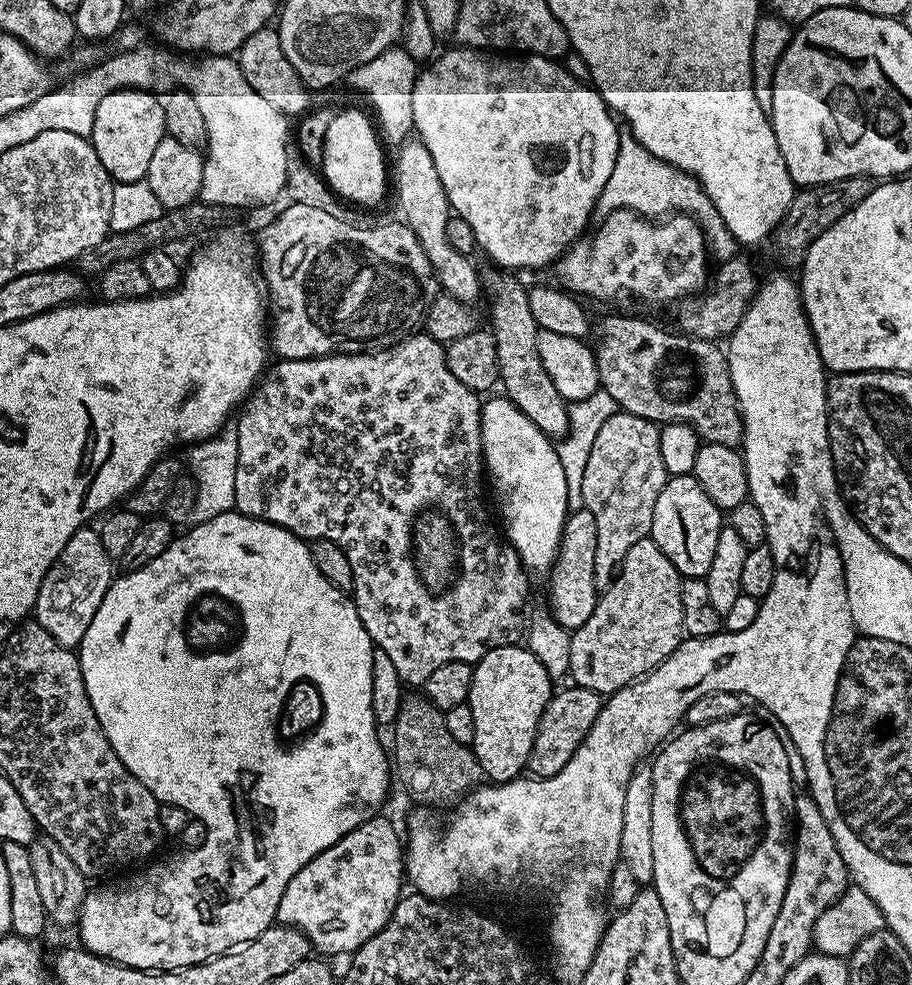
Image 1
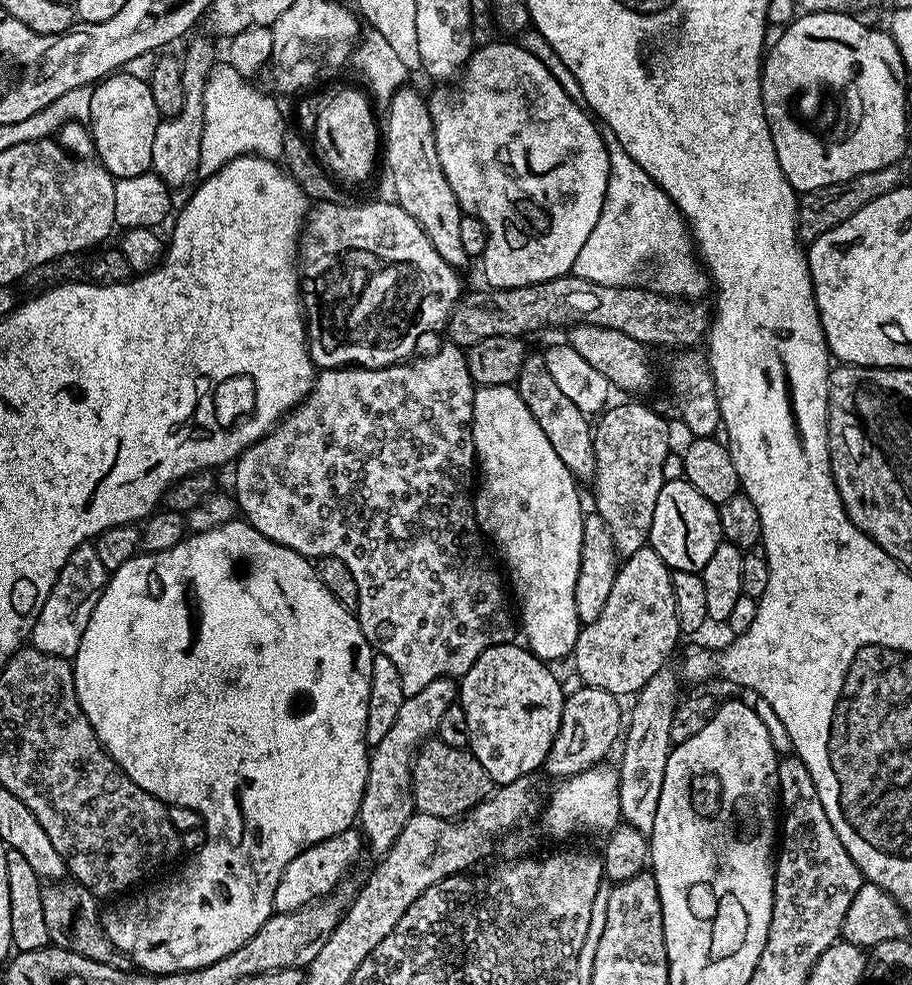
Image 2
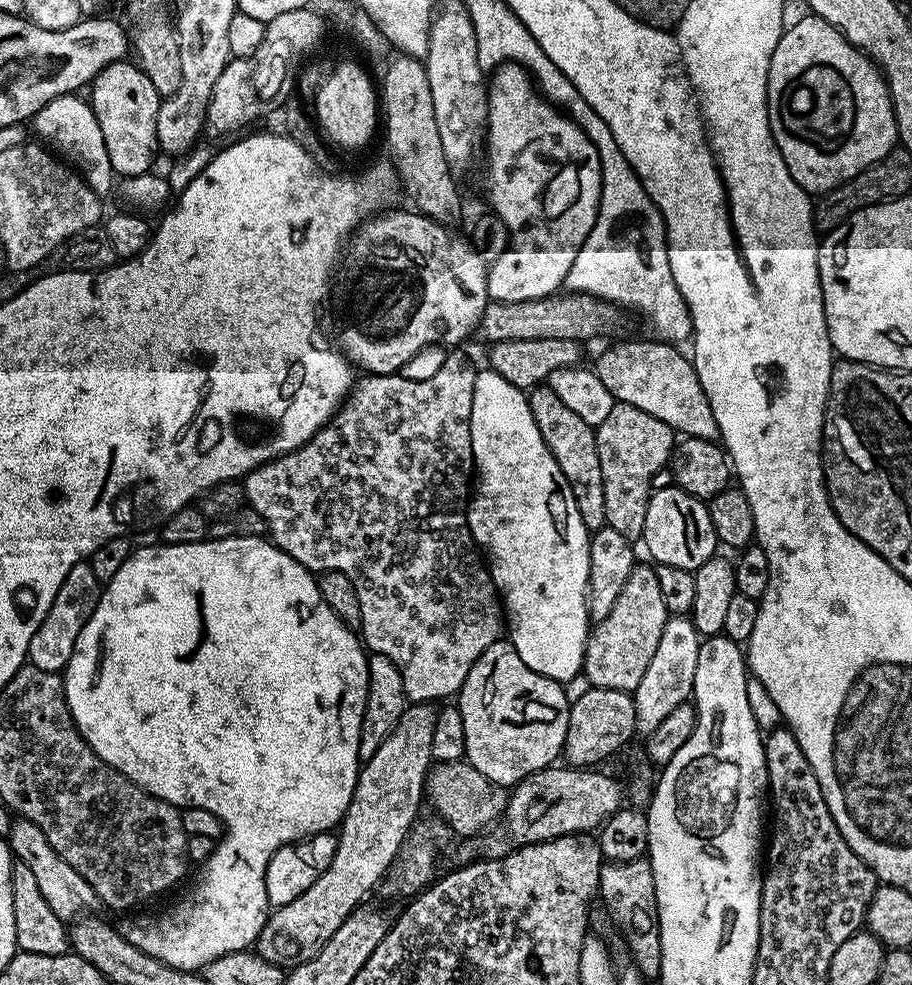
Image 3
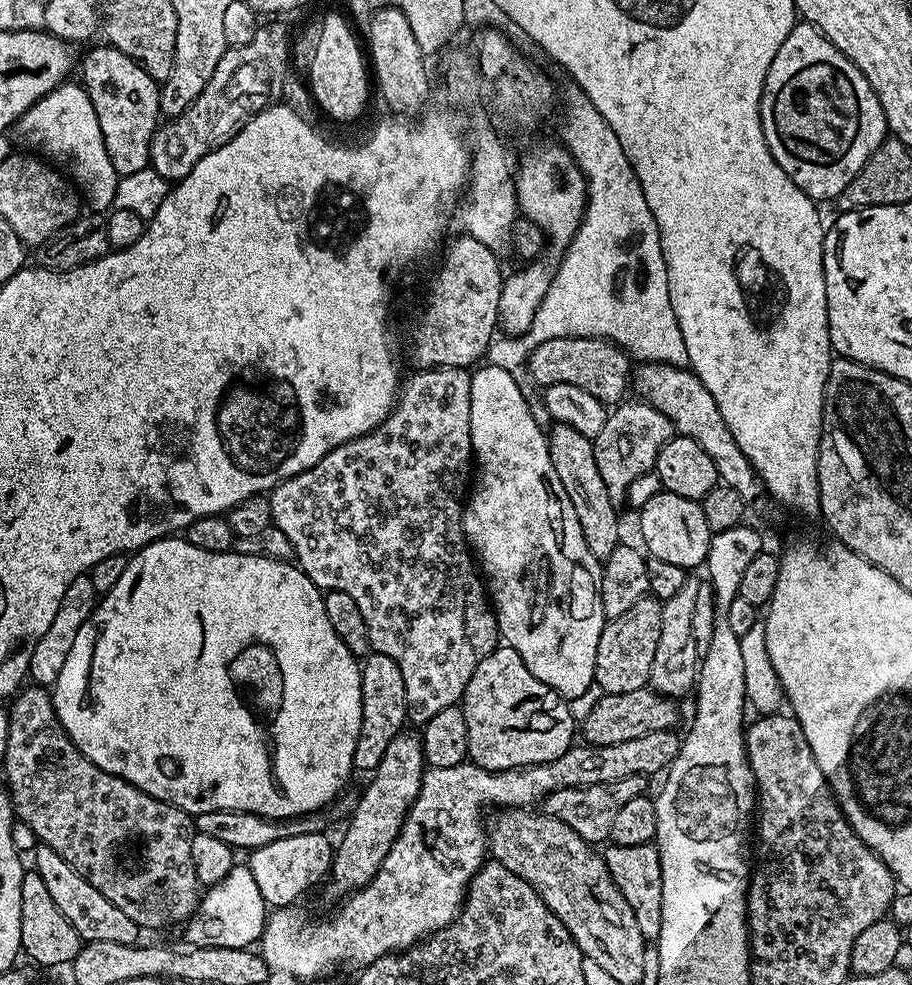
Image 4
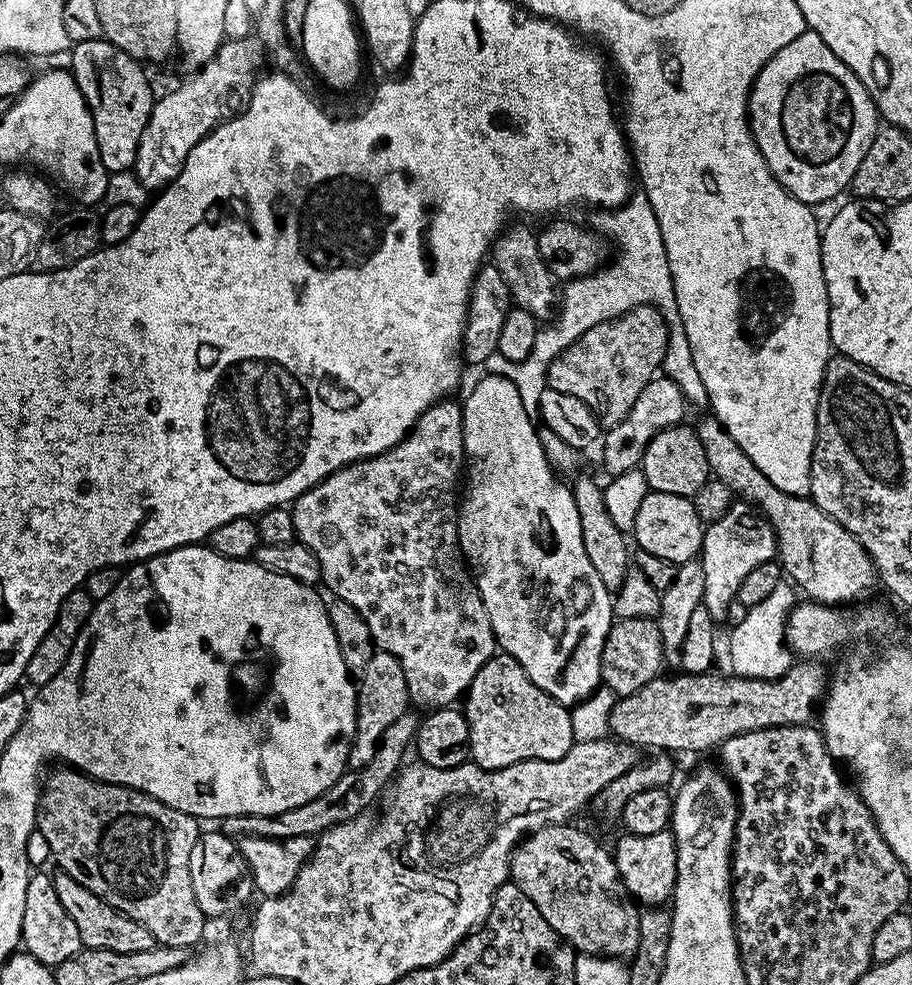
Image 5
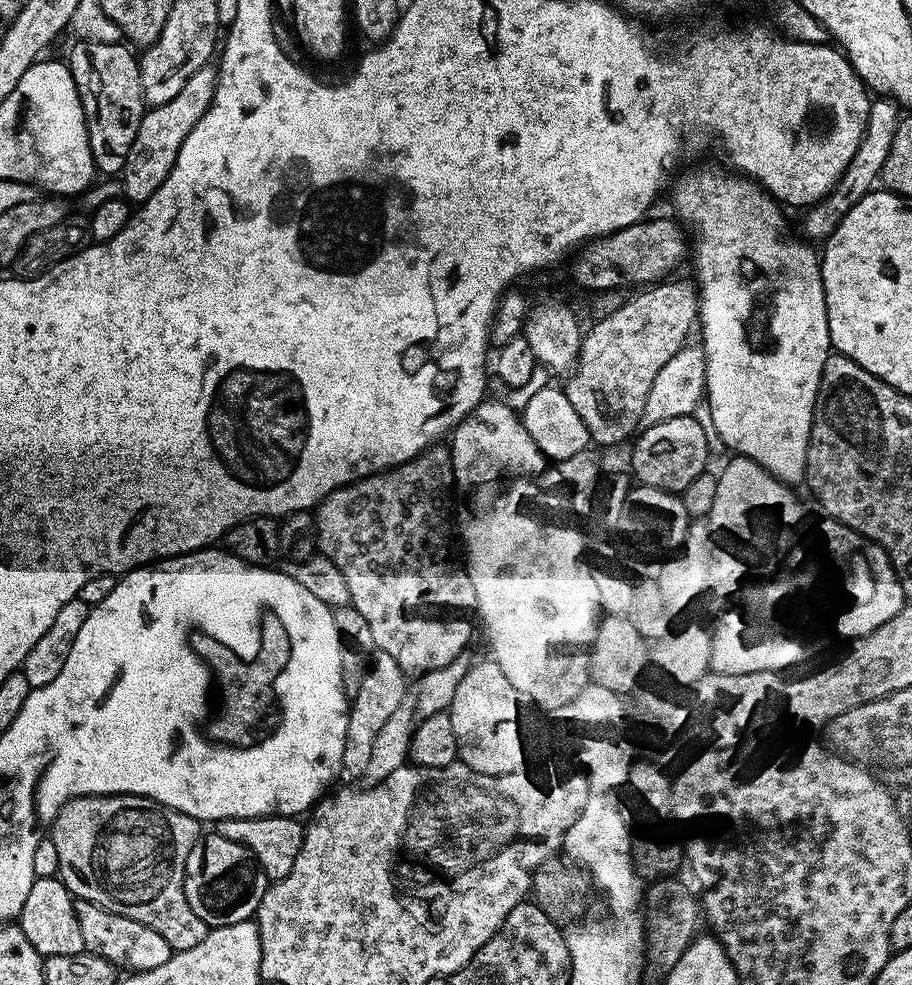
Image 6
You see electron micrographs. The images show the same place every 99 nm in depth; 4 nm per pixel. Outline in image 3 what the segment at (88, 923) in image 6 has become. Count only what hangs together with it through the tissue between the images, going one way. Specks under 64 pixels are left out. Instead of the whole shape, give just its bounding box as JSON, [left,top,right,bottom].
[6,818,98,922]

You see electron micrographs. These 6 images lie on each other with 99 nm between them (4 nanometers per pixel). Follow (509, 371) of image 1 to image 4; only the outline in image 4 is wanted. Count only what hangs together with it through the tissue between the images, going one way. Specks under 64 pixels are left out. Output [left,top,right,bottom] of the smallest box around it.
[547,423,622,561]

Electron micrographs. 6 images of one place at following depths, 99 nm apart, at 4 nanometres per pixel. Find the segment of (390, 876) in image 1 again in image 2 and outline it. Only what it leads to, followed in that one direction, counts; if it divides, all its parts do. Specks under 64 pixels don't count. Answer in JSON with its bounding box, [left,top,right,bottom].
[273,827,366,912]

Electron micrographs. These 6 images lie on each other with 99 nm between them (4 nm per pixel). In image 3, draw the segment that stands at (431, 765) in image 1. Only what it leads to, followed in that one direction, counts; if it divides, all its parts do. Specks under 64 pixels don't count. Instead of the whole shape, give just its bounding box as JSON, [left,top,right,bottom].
[426,759,509,838]

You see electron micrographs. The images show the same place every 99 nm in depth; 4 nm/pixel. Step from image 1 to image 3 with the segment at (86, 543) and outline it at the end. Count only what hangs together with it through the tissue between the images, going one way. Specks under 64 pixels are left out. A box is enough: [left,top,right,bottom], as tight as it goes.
[27,563,102,673]

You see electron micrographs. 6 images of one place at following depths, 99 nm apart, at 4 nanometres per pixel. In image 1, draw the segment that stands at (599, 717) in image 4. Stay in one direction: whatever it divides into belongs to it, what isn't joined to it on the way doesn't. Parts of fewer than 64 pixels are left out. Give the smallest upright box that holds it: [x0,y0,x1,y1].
[527,688,601,778]

